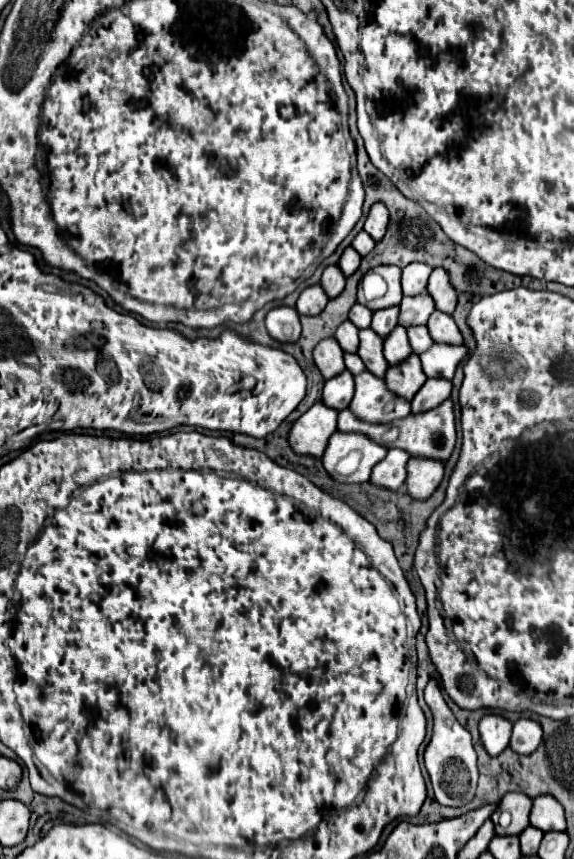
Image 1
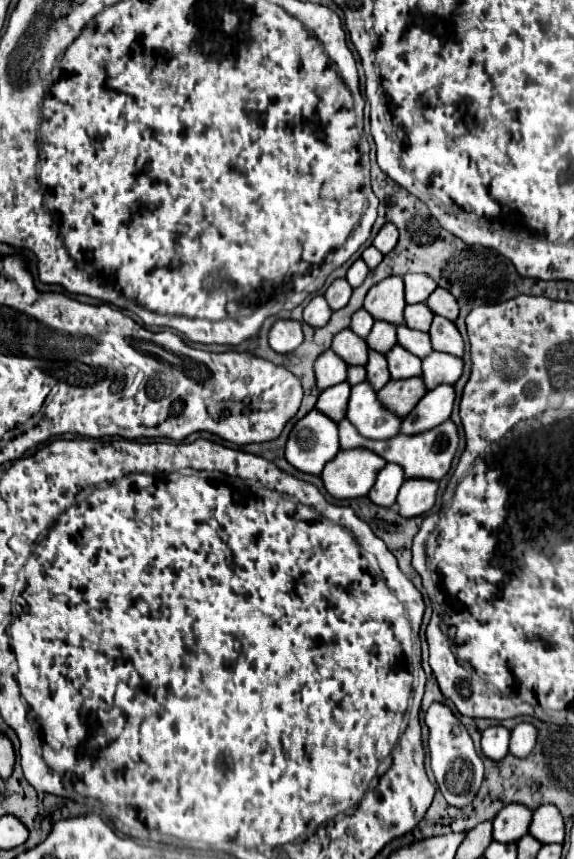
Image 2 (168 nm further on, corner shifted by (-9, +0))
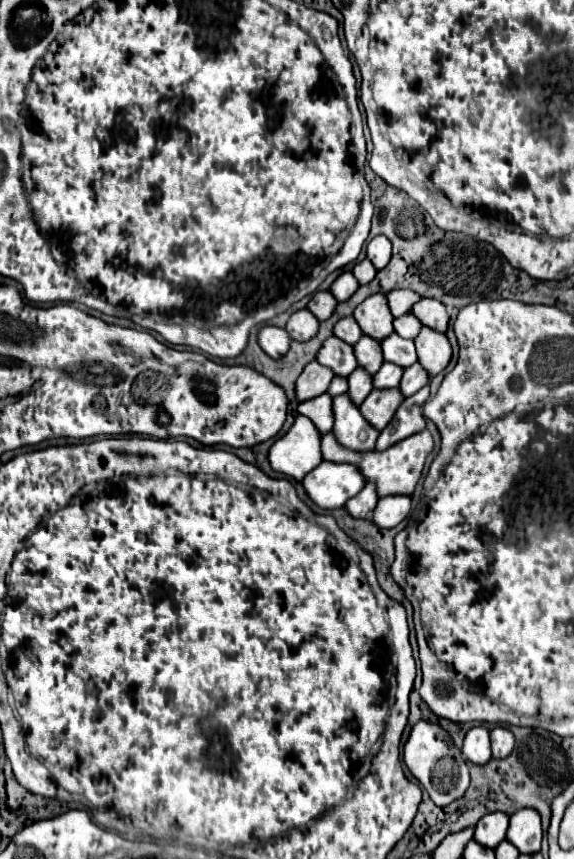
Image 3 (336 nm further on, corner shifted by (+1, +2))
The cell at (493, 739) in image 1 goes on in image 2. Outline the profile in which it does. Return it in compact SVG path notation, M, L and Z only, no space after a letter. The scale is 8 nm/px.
M501 725L487 727L481 735L483 755L489 759L495 759L495 761L503 759L509 753L509 737L511 737L511 731Z

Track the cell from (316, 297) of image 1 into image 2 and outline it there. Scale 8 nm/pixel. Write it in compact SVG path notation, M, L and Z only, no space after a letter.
M317 295L309 301L309 305L303 309L303 321L311 327L323 327L329 317L331 317L331 309L327 307L327 301L323 295Z

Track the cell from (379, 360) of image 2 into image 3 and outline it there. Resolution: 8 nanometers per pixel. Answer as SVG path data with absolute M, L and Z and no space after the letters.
M357 367L347 379L349 379L349 391L347 393L349 393L351 401L359 407L365 401L365 397L371 393L371 389L373 389L373 383L371 383L373 377L369 377L367 369Z

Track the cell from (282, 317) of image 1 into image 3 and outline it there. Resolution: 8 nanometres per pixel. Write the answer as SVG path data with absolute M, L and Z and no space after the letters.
M267 325L259 331L259 345L269 357L277 357L277 359L283 357L289 351L289 343L291 343L291 337L281 327Z

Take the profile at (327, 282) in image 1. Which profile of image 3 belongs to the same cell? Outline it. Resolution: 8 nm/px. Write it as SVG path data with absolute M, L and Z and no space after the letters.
M317 291L307 307L313 311L313 315L319 317L319 321L325 321L335 311L335 305L337 305L337 301L331 291Z

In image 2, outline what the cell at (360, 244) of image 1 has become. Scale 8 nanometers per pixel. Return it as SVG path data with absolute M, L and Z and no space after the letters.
M371 245L371 247L367 247L365 251L363 251L363 261L367 263L367 267L369 267L369 271L373 271L379 263L381 263L381 259L383 259L383 255Z

